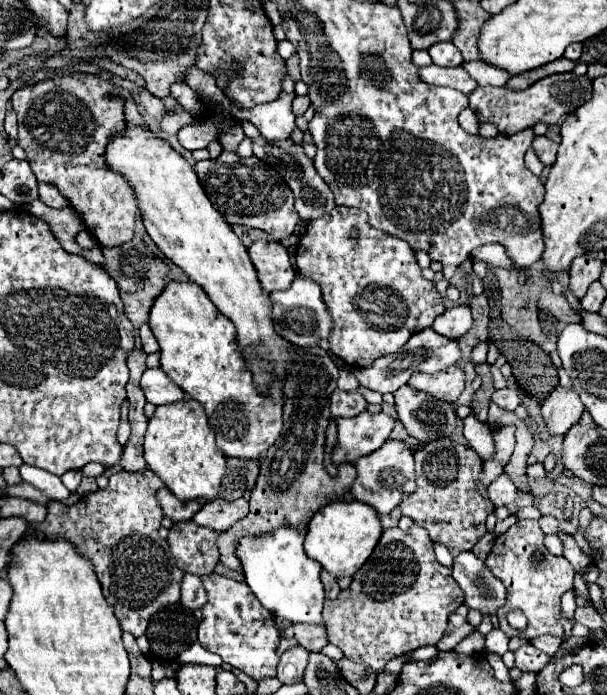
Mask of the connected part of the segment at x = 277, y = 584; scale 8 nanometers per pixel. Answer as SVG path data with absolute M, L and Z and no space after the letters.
M279 526L271 534L243 536L237 542L237 558L241 562L245 582L259 598L259 602L279 618L291 622L323 622L321 608L325 602L323 584L319 580L321 564L311 560L303 550L303 538L307 528Z

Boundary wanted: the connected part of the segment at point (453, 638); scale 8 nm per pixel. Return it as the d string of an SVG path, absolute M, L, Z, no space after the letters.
M463 604L453 612L453 616L449 616L449 626L441 642L437 642L437 650L453 650L457 642L461 642L469 632L473 632L473 628L467 622L467 610L469 608Z

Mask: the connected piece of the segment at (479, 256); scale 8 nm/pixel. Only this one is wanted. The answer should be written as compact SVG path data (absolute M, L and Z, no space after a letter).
M487 244L487 246L479 246L471 252L471 260L477 262L477 260L485 260L489 264L495 264L495 266L511 266L513 262L507 258L505 250L501 250L497 244Z

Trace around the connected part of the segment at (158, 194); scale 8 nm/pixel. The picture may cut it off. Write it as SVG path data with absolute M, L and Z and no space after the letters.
M125 122L125 130L113 134L113 138L109 140L107 150L105 150L105 164L113 172L121 174L133 188L145 230L153 238L153 242L161 248L161 252L173 264L177 264L189 276L191 282L199 284L207 292L209 300L217 306L217 310L235 324L239 344L245 350L245 354L249 356L249 368L255 374L257 388L267 390L271 384L273 372L277 372L279 380L285 380L285 364L289 364L289 360L287 360L289 358L289 342L281 340L281 336L275 336L273 322L269 320L269 296L263 292L263 288L259 288L261 284L257 284L257 272L249 260L247 248L235 236L235 232L225 222L225 218L213 208L203 186L199 184L199 178L197 178L193 166L165 138L151 132L145 124L139 126L133 122Z

